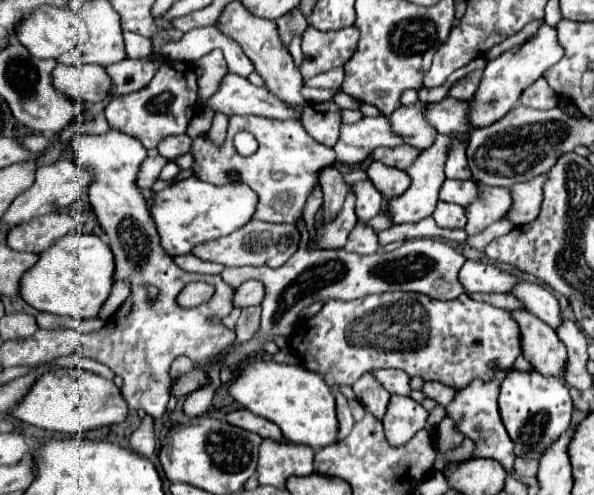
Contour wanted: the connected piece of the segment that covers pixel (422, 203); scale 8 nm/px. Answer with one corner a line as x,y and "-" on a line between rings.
438,134
436,142
430,148
422,150
422,154
418,156
418,160
408,168
408,176
412,178
410,188
404,194
388,200
386,206
384,206
384,212
390,216
392,224
418,222
418,220
422,220
422,218
426,218
426,216
430,216
434,212
436,202
438,202
438,192
440,192
440,188
444,184
444,178
446,178
444,176
444,162
446,162
448,144
450,144
450,136

